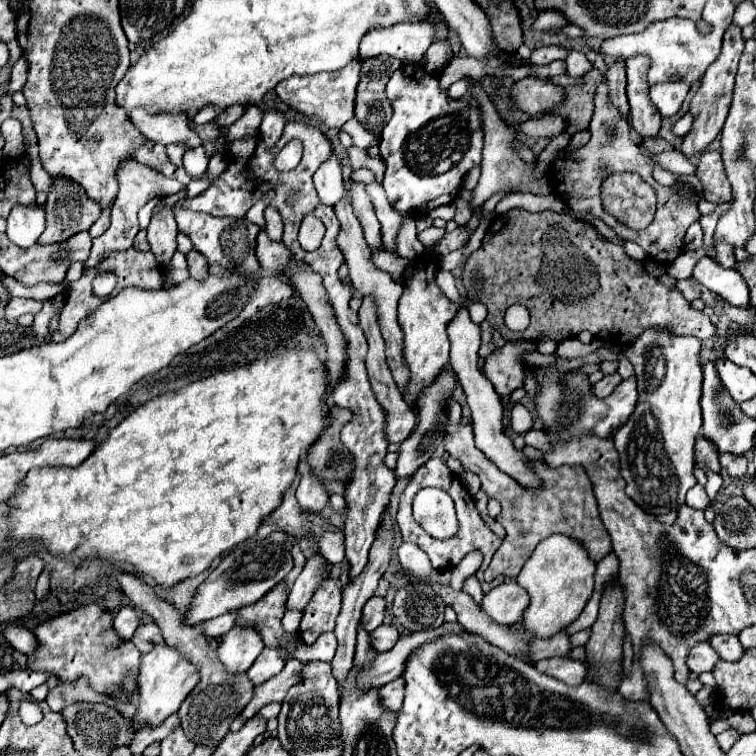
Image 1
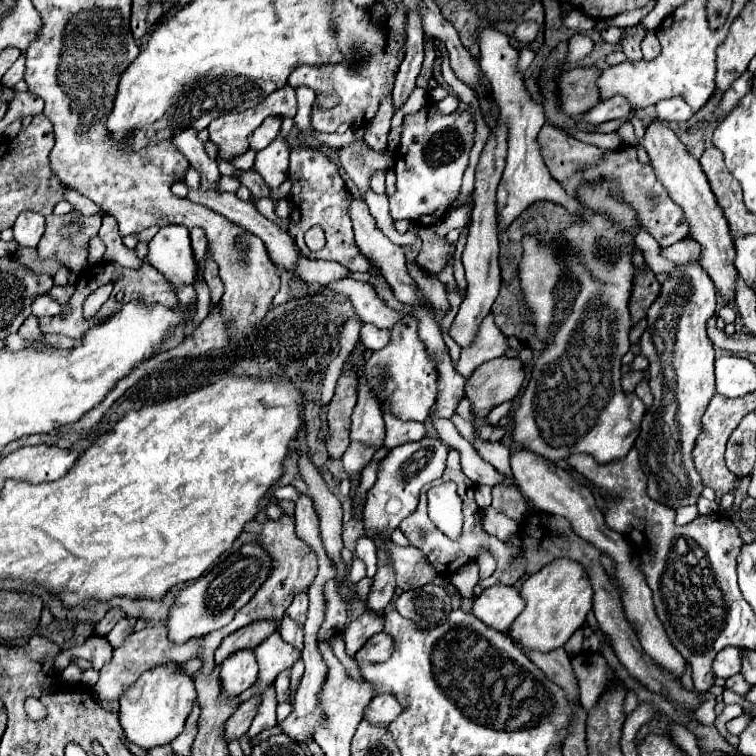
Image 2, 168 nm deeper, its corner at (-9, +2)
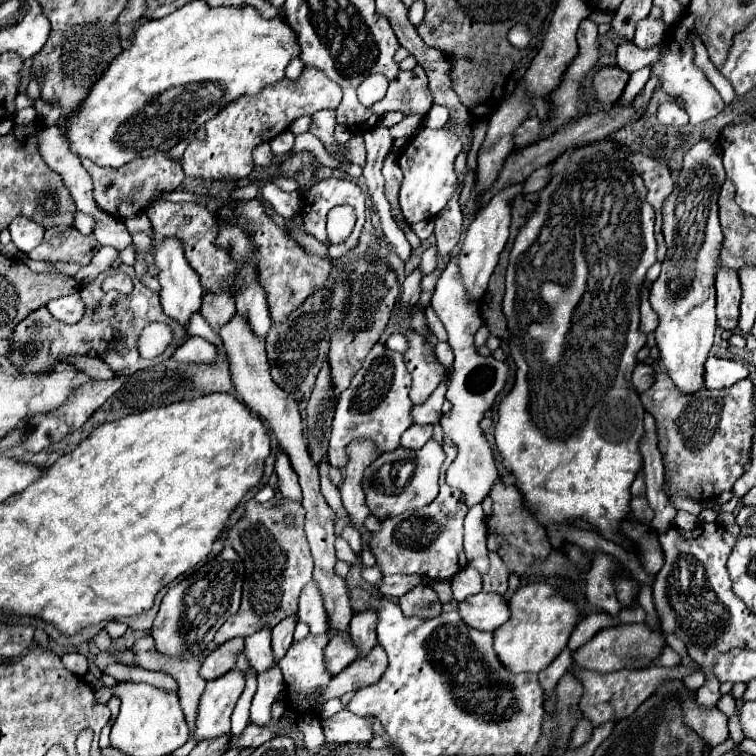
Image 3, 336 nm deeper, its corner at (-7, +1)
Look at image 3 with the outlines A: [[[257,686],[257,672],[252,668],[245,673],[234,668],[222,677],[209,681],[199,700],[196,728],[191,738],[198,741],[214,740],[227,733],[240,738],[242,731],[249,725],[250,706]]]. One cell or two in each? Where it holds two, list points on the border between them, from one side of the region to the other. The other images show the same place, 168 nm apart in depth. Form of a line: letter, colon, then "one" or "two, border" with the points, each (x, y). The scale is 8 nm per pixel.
A: two, border (245, 673), (244, 688), (236, 700), (229, 717), (230, 732)

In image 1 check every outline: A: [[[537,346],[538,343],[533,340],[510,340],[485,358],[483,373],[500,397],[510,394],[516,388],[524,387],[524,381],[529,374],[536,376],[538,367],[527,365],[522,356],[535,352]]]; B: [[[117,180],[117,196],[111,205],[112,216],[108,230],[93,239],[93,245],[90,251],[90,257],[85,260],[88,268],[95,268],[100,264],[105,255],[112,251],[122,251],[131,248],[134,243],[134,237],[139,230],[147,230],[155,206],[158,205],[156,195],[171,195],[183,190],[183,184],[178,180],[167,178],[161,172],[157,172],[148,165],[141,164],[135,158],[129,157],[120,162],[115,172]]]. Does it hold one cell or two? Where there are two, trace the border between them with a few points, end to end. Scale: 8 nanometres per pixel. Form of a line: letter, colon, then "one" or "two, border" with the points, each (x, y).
A: one
B: two, border (155, 197), (153, 196), (136, 214), (137, 226), (140, 229)

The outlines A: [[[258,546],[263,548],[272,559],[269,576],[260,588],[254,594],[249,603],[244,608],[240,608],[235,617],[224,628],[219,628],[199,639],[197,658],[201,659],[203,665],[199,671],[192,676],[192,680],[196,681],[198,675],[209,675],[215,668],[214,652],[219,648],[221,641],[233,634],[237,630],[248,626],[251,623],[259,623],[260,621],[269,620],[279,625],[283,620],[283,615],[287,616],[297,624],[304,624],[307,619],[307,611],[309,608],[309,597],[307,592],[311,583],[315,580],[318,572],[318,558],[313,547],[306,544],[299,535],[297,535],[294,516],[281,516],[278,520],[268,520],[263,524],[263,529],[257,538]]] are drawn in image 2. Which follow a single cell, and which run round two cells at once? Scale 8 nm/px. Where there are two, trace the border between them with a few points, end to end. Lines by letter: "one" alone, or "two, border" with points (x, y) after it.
A: two, border (306, 592), (302, 591), (295, 595), (286, 608), (286, 612)

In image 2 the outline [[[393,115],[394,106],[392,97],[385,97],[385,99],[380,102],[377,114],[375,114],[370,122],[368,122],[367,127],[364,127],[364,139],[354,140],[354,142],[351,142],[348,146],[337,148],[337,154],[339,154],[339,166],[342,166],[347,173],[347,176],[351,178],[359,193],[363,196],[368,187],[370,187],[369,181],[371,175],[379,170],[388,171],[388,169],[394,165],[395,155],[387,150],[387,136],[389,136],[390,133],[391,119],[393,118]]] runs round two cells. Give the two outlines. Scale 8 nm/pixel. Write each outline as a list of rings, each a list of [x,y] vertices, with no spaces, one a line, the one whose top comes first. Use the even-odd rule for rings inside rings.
[[[385,97],[380,102],[377,114],[364,127],[364,140],[375,152],[385,152],[388,147],[390,126],[394,115],[392,97]]]
[[[364,139],[354,140],[348,146],[337,148],[337,154],[339,166],[342,166],[363,196],[370,187],[371,175],[379,170],[388,171],[394,165],[395,157],[389,150],[375,152]]]

